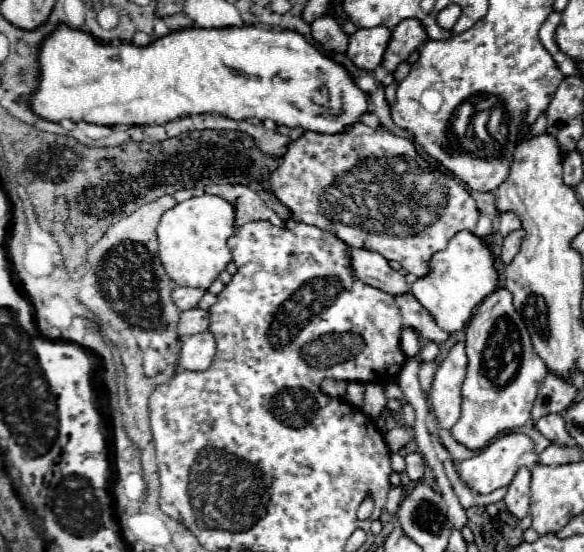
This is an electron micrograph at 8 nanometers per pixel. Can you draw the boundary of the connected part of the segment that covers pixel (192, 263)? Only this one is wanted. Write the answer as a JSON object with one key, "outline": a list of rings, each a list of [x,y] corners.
{"outline":[[[196,196],[166,210],[156,226],[158,258],[166,274],[178,286],[208,288],[218,274],[228,266],[232,254],[226,246],[226,238],[234,234],[234,206],[218,196]]]}

